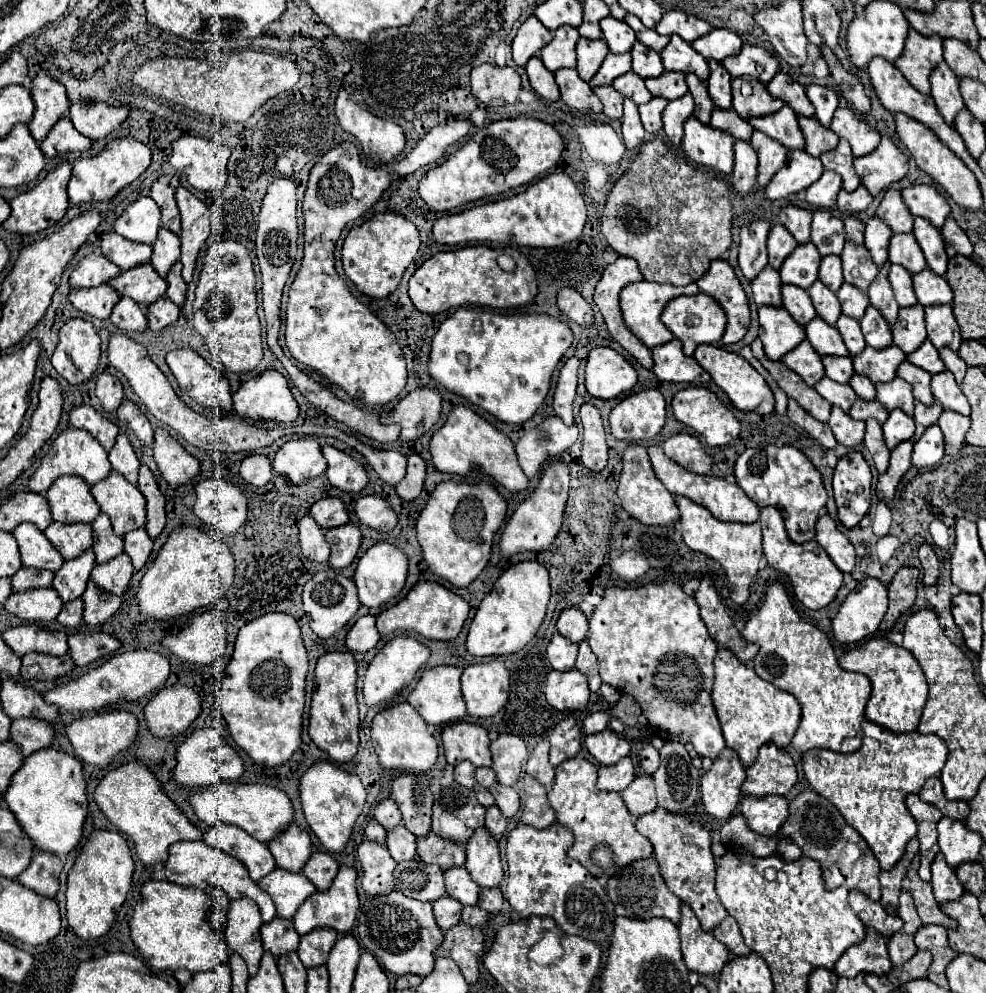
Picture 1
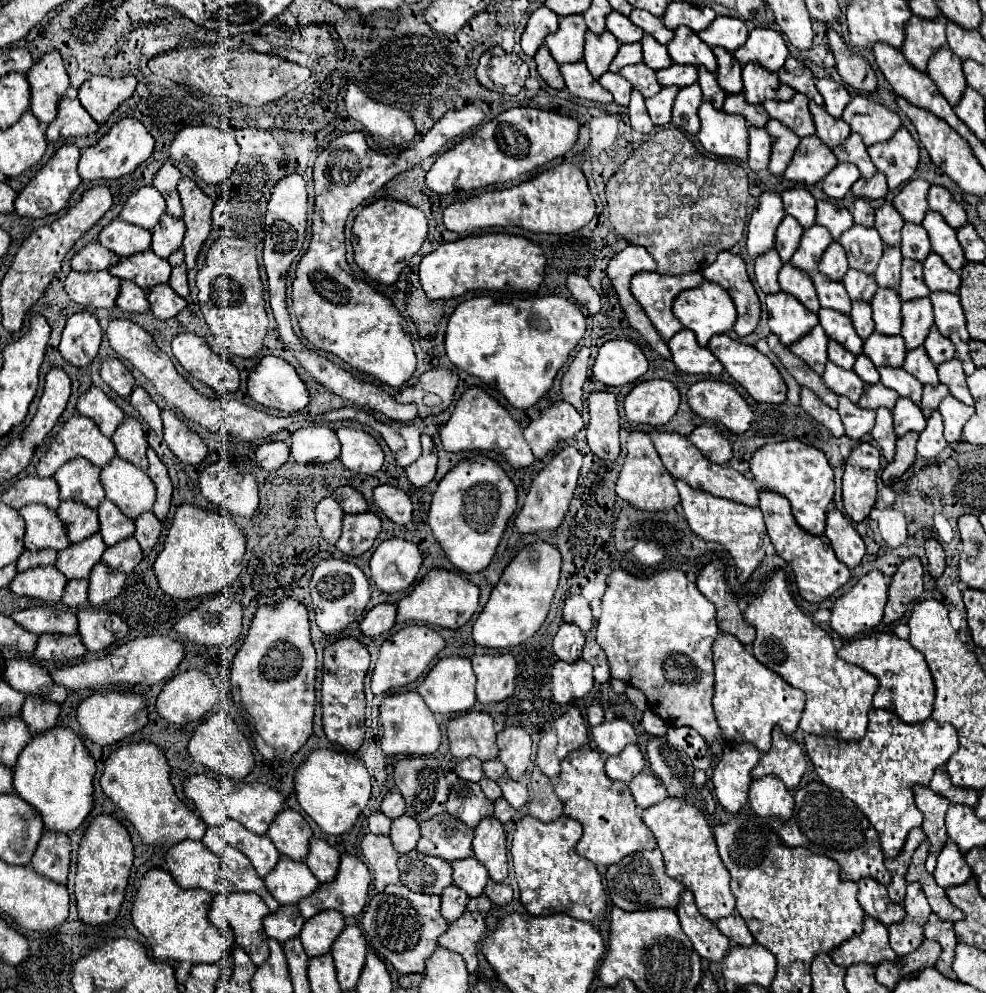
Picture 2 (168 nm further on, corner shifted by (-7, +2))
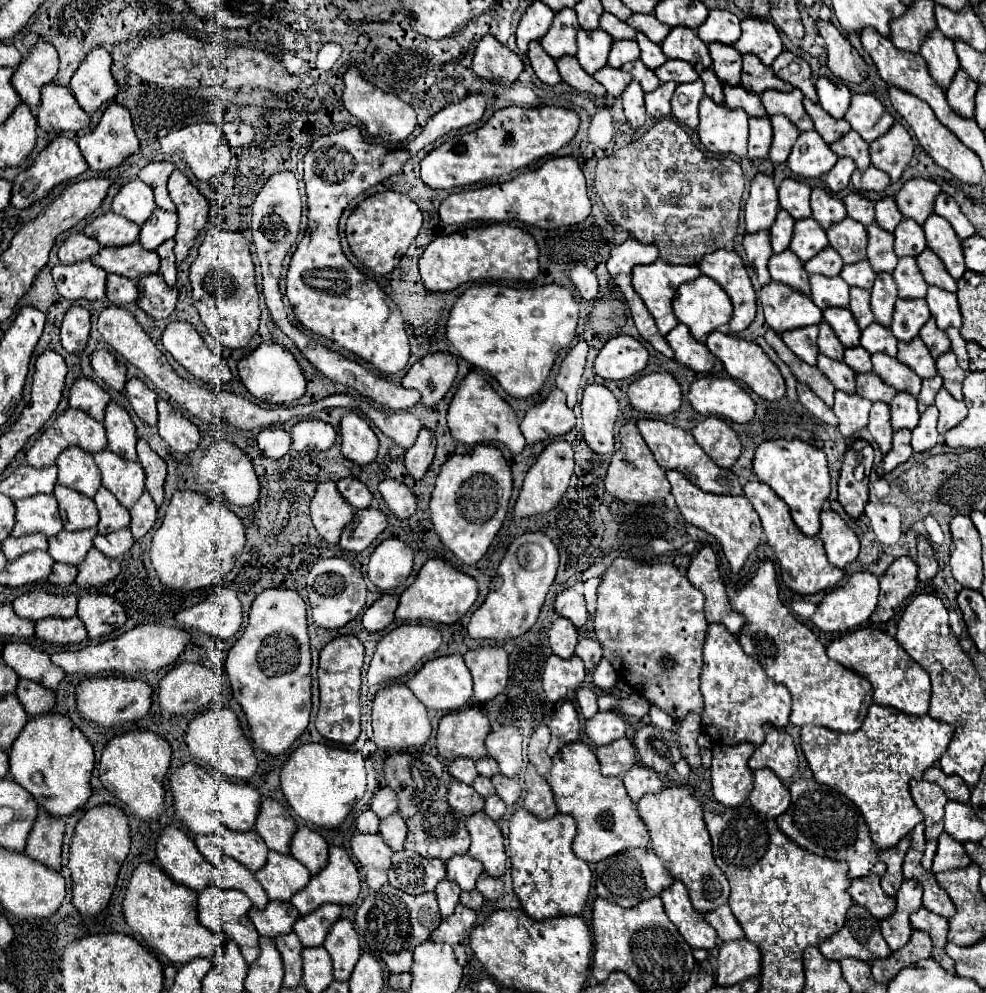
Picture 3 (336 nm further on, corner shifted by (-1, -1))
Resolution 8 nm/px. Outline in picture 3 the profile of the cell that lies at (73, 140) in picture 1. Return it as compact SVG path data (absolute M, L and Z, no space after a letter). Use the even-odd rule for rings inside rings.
M56 83L42 87L42 99L36 119L44 131L56 133L78 131L88 127L90 123L90 117L86 115L86 111L82 111L72 91Z

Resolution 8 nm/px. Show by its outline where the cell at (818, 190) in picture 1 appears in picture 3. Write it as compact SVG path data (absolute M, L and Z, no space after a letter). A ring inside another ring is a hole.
M846 157L838 159L838 163L830 169L830 173L826 177L826 183L828 183L830 191L834 191L834 193L842 191L850 183L850 175L852 175L854 169L856 169L856 165L854 165L852 159L846 159Z

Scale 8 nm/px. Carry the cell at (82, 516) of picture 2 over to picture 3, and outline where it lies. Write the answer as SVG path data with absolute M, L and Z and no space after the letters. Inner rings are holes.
M56 483L54 487L54 495L60 505L64 529L80 531L98 525L98 509L92 497L86 497L74 489L66 489L60 483Z

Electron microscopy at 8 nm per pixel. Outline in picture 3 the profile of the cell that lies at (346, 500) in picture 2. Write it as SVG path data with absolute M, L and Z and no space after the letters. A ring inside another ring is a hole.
M350 477L340 479L340 481L338 481L338 489L340 489L340 493L344 495L344 499L346 499L352 507L356 507L356 509L370 507L370 503L372 503L372 499L374 499L374 495L370 493L370 489L368 489L362 481L358 481L358 479L350 479Z

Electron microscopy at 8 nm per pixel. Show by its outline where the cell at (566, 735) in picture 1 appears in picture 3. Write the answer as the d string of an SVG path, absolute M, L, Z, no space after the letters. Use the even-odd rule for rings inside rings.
M564 701L562 707L554 713L548 727L552 731L552 739L550 739L550 745L548 745L548 755L554 755L566 743L578 741L580 721L578 721L578 713L576 713L574 705L570 701Z

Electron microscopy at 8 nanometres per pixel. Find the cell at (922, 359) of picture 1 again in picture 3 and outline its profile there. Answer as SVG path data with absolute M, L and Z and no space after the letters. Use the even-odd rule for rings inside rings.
M934 317L928 319L926 325L920 329L920 337L922 337L922 341L926 343L926 347L930 349L930 353L932 353L934 359L940 357L942 353L950 351L950 339L948 339L948 335L946 335L942 329L936 327Z

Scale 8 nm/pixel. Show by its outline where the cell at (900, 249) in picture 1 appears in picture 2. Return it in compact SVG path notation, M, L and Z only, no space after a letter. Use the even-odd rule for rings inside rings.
M904 224L902 228L902 256L924 262L930 254L930 240L922 226L918 224Z

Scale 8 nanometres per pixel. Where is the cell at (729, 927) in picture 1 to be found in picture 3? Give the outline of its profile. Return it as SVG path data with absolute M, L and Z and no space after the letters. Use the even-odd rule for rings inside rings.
M720 905L714 911L708 911L704 919L716 929L720 941L734 941L734 939L744 939L744 931L736 917L732 915L728 905Z

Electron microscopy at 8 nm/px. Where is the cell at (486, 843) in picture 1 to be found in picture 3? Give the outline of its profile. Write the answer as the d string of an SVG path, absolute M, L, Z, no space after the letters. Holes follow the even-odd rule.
M478 811L466 819L466 827L472 835L468 853L484 863L484 871L490 877L502 877L506 871L506 851L504 837L496 821L492 821L484 811Z

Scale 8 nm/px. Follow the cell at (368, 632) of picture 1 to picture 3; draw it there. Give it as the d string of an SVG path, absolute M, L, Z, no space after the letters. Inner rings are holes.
M382 595L374 605L366 609L362 615L362 625L366 631L382 631L394 621L394 611L398 607L398 597L396 595Z

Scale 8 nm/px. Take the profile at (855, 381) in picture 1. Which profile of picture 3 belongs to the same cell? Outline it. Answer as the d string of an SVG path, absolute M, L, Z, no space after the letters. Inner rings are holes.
M862 345L846 349L846 351L844 351L844 361L846 361L846 365L850 365L856 373L866 373L866 371L872 371L870 353L868 353Z

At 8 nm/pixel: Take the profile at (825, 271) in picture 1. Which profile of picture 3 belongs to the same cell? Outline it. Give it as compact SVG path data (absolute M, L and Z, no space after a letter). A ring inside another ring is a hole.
M826 247L822 249L816 257L812 257L804 267L806 271L812 275L812 273L820 273L820 275L828 275L828 277L834 277L842 271L842 257L832 249L832 247Z

